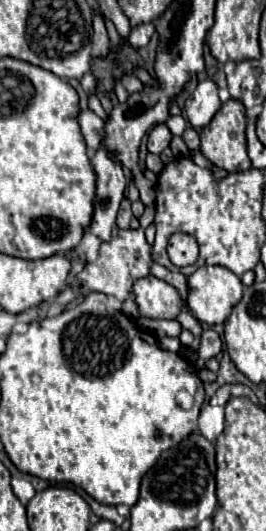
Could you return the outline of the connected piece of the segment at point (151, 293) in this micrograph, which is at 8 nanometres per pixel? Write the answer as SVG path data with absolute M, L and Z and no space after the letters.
M155 276L137 280L133 292L140 316L143 317L172 320L177 318L184 307L187 308L186 301L179 296L179 292Z

